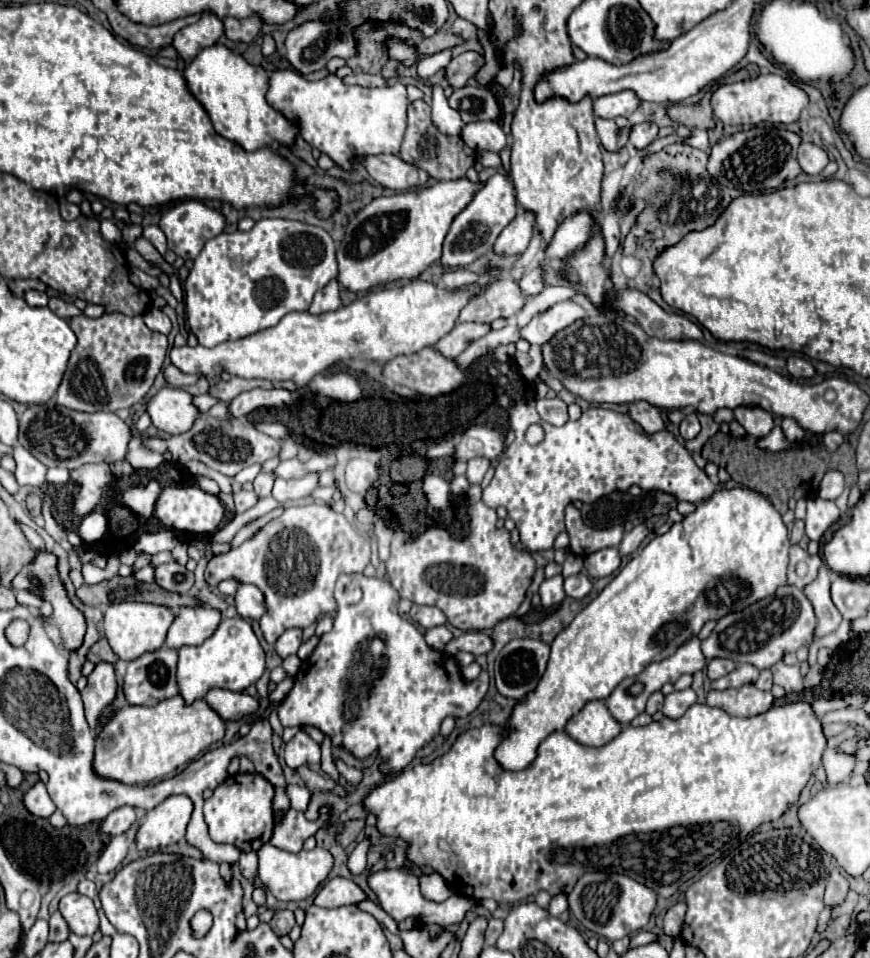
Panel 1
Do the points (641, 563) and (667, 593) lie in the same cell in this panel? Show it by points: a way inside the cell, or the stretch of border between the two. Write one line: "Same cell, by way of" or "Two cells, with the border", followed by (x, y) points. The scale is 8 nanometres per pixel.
Same cell, by way of (652, 564)

